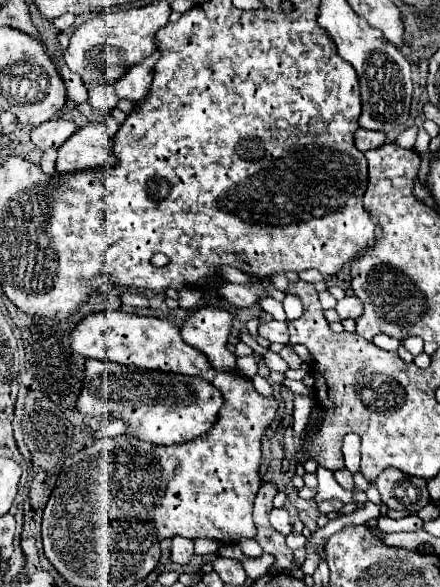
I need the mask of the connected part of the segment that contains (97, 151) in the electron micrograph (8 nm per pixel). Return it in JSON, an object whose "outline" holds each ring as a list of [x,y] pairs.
{"outline":[[[102,122],[82,126],[74,136],[70,136],[60,148],[56,158],[56,172],[70,174],[90,168],[116,166],[118,158],[114,154],[112,142],[106,136]]]}

